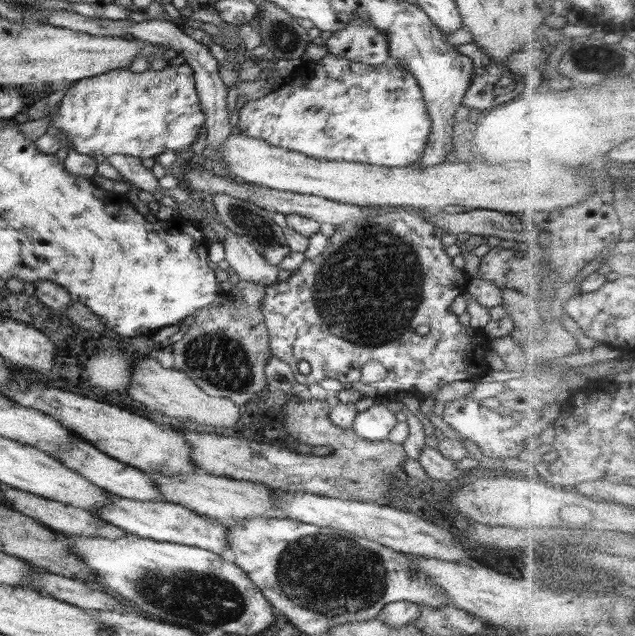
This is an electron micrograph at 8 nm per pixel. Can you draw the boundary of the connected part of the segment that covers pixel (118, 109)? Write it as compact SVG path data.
M182 60L170 62L161 70L149 67L145 73L133 73L127 67L73 82L52 111L51 125L71 139L73 150L82 155L131 155L141 161L155 158L165 149L188 155L191 145L204 131L205 113L197 95L193 69Z

